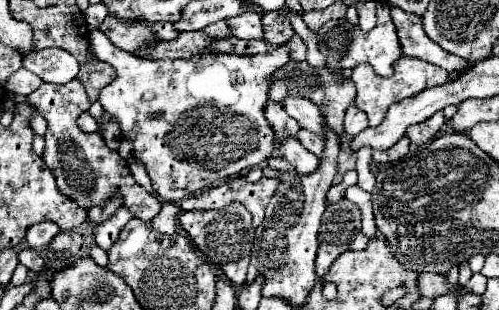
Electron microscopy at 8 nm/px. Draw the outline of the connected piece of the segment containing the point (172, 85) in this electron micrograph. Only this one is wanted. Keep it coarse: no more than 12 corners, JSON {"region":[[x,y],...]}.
{"region":[[91,30],[99,104],[163,202],[281,156],[263,118],[285,44],[145,60]]}

